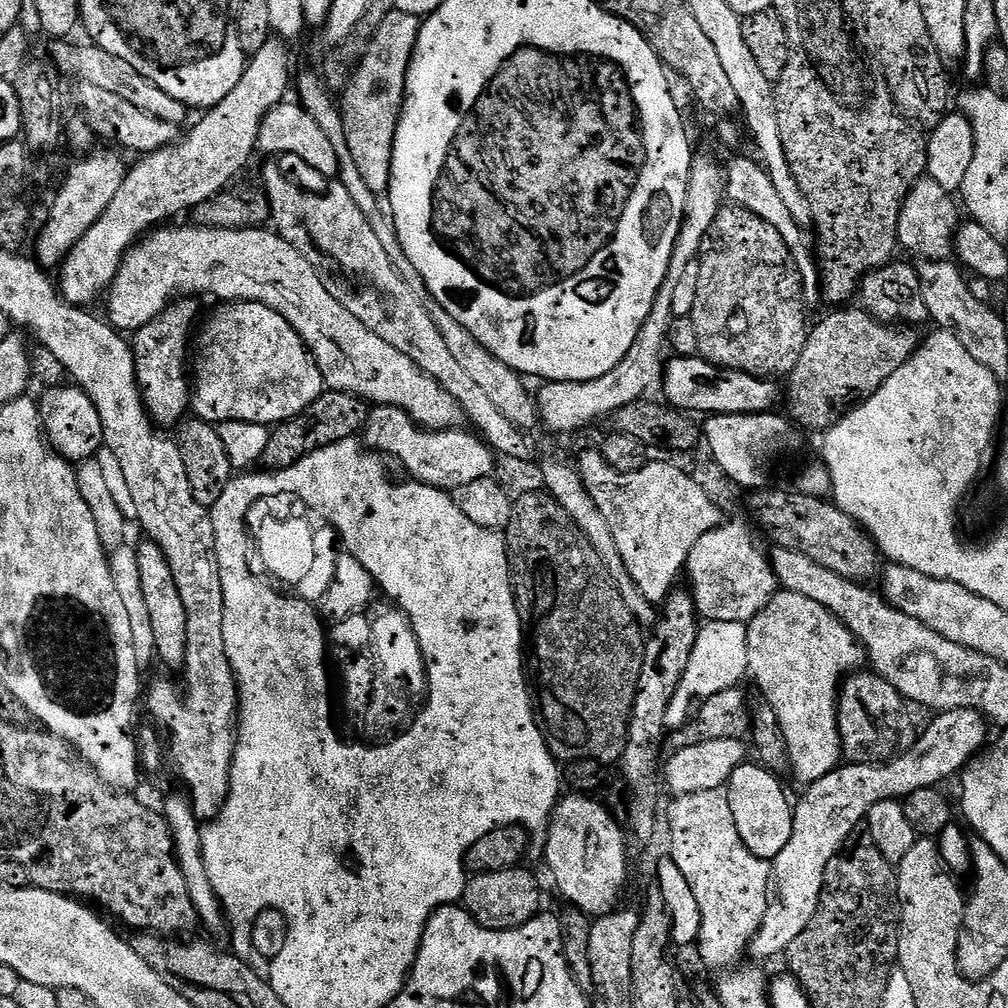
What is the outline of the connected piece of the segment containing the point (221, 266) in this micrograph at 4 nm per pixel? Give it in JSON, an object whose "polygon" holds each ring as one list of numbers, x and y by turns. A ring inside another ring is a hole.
{"polygon":[[160,226,155,230,149,231,143,239,129,248,128,253,124,255,124,259,120,262,118,274,114,278,112,287,106,296,106,301,108,300,106,319,117,332,121,334,136,333,142,326,146,326,146,322,150,322,155,316,162,314,162,310,168,307,170,301,177,294,181,297,188,298,196,294,192,292,213,292,218,299,224,300,220,302,265,304,266,306,270,306,270,310,282,314,282,318,286,318,286,322,290,322,290,326,294,326,294,330,300,335,302,342,308,347,313,358,315,358,324,383,331,391,349,392,351,396,359,396,361,400,372,406,394,406,395,408,400,408,412,421,419,424,422,428,427,428,429,432,446,432,450,428,460,428,465,423,462,406,458,406,458,402,454,402,452,395,446,394,446,390,442,390,442,386,438,382,434,382,434,378,430,378,430,374,426,374,418,366,414,366,414,362,410,362,410,358,406,358,406,354,402,354,399,350,394,350,394,346,389,346,384,339,378,338,378,334,374,334,374,330,366,330,366,326,362,326,362,322,358,322,358,318,354,318,354,314,350,314,350,310,346,310,346,306,342,306,342,302,336,301,335,298,330,298,330,290,326,290,326,286,322,282,322,278,314,270,314,266,310,266,310,262,306,262,306,258,302,258,302,254,298,254,298,250,294,250,294,246,290,246,290,242,283,240,279,232,269,230,264,226,258,228,168,227,172,226]]}

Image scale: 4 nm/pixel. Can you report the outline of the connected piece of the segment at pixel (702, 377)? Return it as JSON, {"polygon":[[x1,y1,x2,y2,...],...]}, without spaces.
{"polygon":[[703,358,669,359,666,364,666,384,667,380,667,403,681,410,691,410,693,413,754,415,757,412,772,412,777,407,776,388,772,385,775,383,771,379,709,364]]}

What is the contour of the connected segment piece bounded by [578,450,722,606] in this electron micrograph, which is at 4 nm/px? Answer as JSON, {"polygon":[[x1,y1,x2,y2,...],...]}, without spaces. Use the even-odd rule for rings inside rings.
{"polygon":[[599,450,584,452,578,459,580,477,586,482,586,490,590,490,590,498,598,506,598,511,606,517,610,526,610,534,614,534,614,543,618,546,618,554,622,554,622,562,634,578,634,586,642,590,642,598,646,598,653,606,663,605,669,592,677,587,682,573,688,563,690,550,694,550,694,542,702,538,710,530,719,528,722,523,720,508,708,497,708,492,692,476,687,476,680,468,672,464,655,464,649,462,642,470,623,472,610,466]]}

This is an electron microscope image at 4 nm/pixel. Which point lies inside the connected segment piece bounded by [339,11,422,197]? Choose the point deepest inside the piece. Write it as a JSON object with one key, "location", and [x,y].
{"location":[371,104]}

